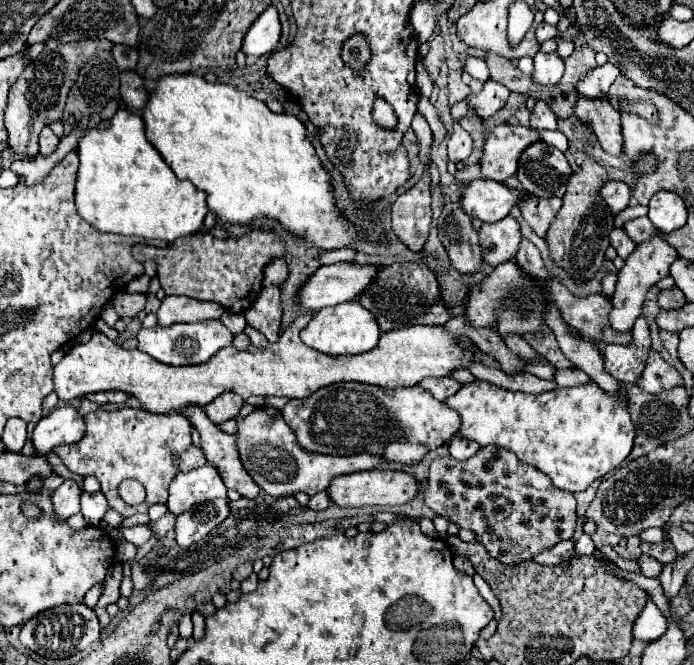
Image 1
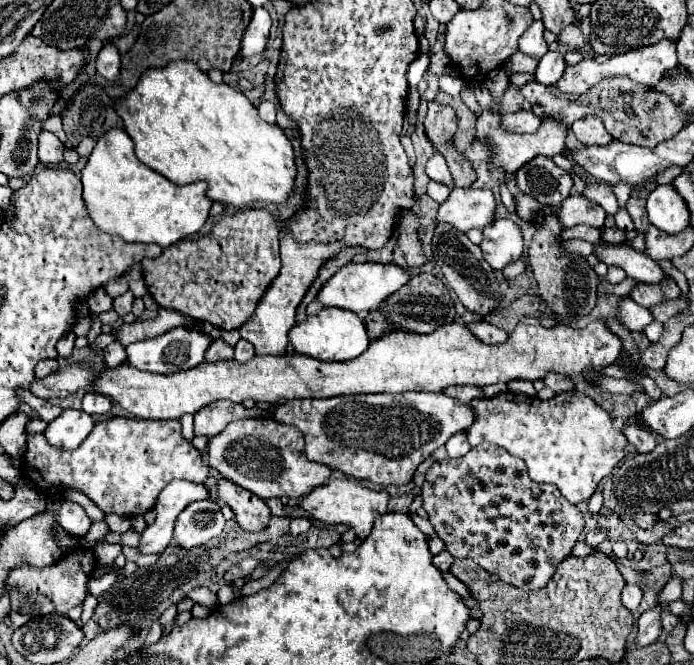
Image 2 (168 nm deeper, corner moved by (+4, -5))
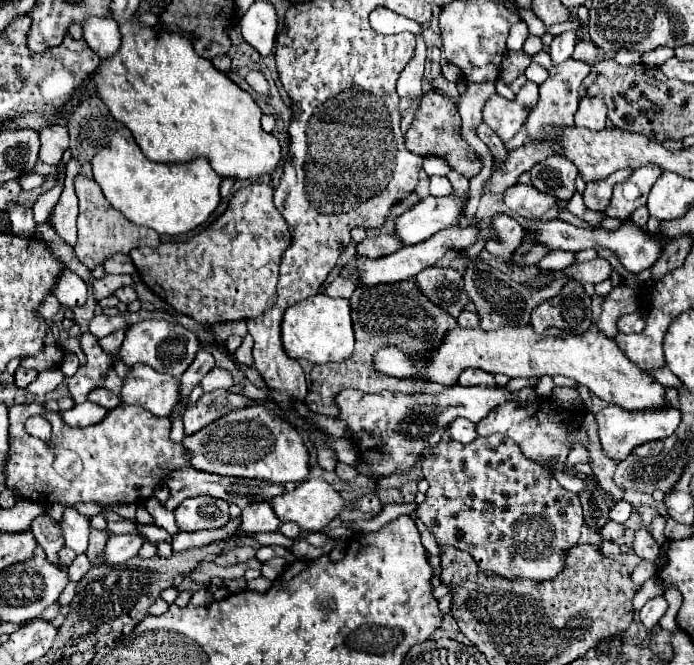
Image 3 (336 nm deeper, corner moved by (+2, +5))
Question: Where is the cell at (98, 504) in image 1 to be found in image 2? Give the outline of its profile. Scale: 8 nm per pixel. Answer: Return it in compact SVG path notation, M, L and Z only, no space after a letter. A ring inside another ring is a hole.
M72 501L62 503L58 521L60 521L64 531L68 531L68 533L72 533L76 537L84 537L84 533L88 531L88 527L92 523L88 513L84 511L84 507L78 505L78 503L72 503Z

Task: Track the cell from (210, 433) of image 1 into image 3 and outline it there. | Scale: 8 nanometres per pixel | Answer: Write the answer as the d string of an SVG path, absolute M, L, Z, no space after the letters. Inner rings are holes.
M252 503L242 509L242 531L244 533L274 533L280 527L280 519L274 515L268 503Z

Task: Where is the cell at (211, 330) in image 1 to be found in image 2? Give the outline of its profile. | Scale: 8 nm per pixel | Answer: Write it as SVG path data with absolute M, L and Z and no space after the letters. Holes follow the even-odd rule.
M176 327L176 329L162 333L160 337L146 339L140 343L130 343L126 347L126 353L128 353L128 363L132 363L136 369L166 375L166 373L184 371L184 369L192 369L192 367L200 365L204 361L204 353L210 347L210 343L212 343L212 337L202 331L188 329L188 327Z

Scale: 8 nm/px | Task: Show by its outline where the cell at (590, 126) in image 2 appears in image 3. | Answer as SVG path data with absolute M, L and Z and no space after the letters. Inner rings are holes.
M598 97L580 99L580 107L576 113L576 125L592 131L600 131L606 127L606 105Z

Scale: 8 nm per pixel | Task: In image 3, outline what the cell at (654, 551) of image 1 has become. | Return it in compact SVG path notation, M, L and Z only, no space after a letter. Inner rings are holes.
M641 528L635 532L635 540L632 547L640 558L653 562L657 560L660 552L660 546L646 528Z

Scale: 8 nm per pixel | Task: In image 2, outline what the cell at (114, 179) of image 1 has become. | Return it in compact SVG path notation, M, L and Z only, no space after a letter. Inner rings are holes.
M112 129L108 135L100 135L82 169L82 185L82 199L96 227L104 233L118 235L124 241L156 243L160 247L168 247L192 233L198 233L206 223L212 205L206 197L204 181L178 187L138 161L134 155L134 143L124 129Z

